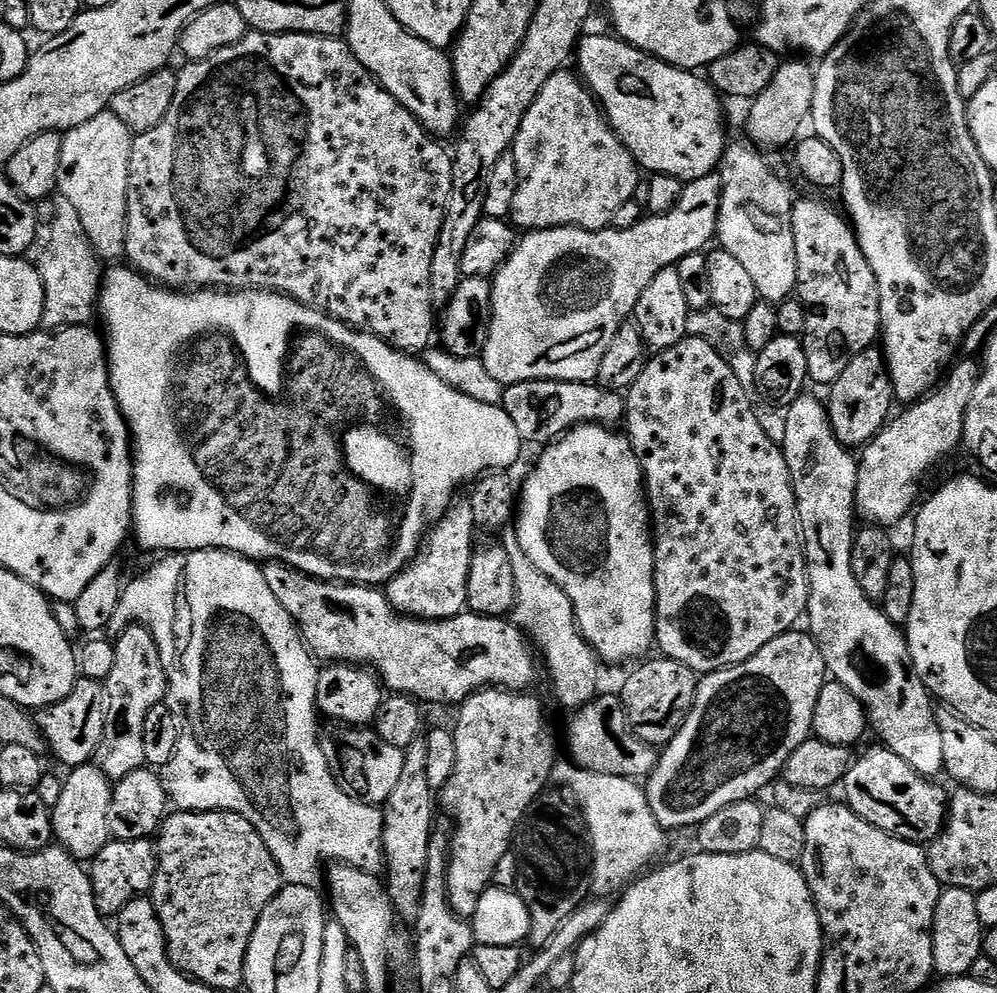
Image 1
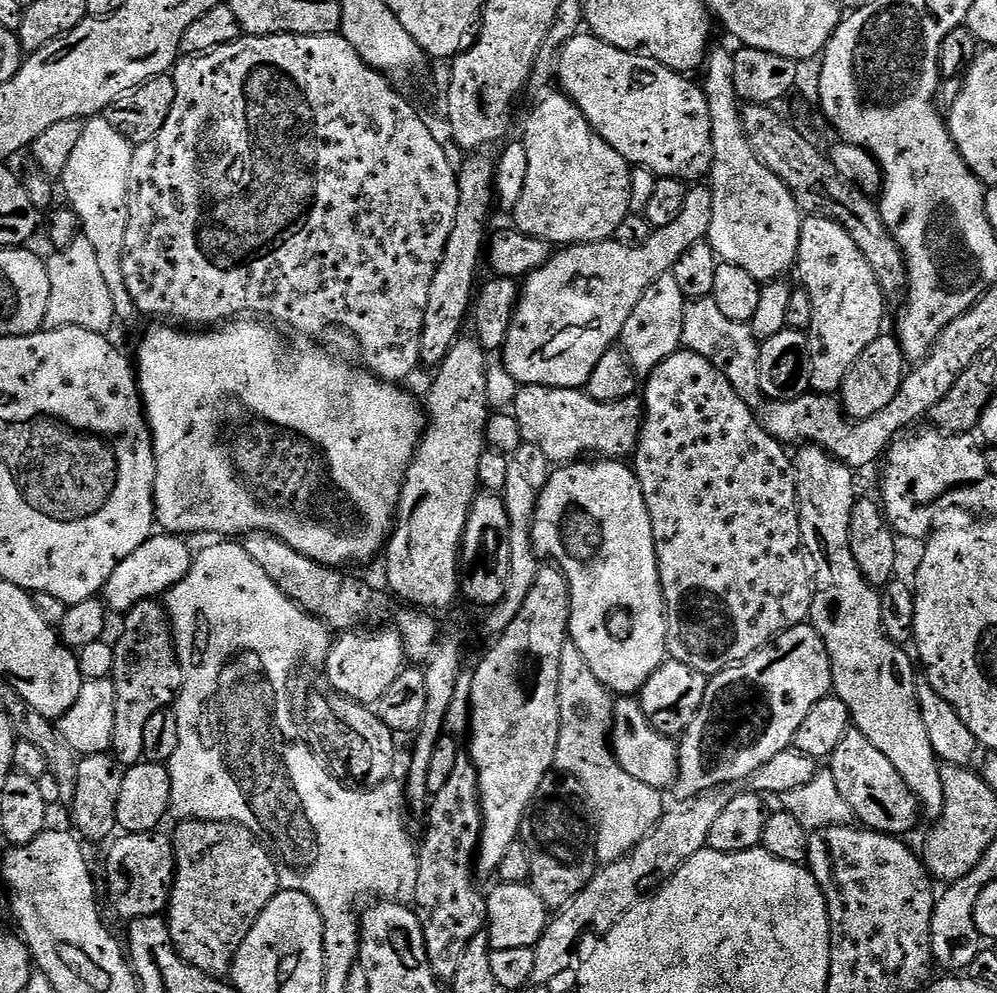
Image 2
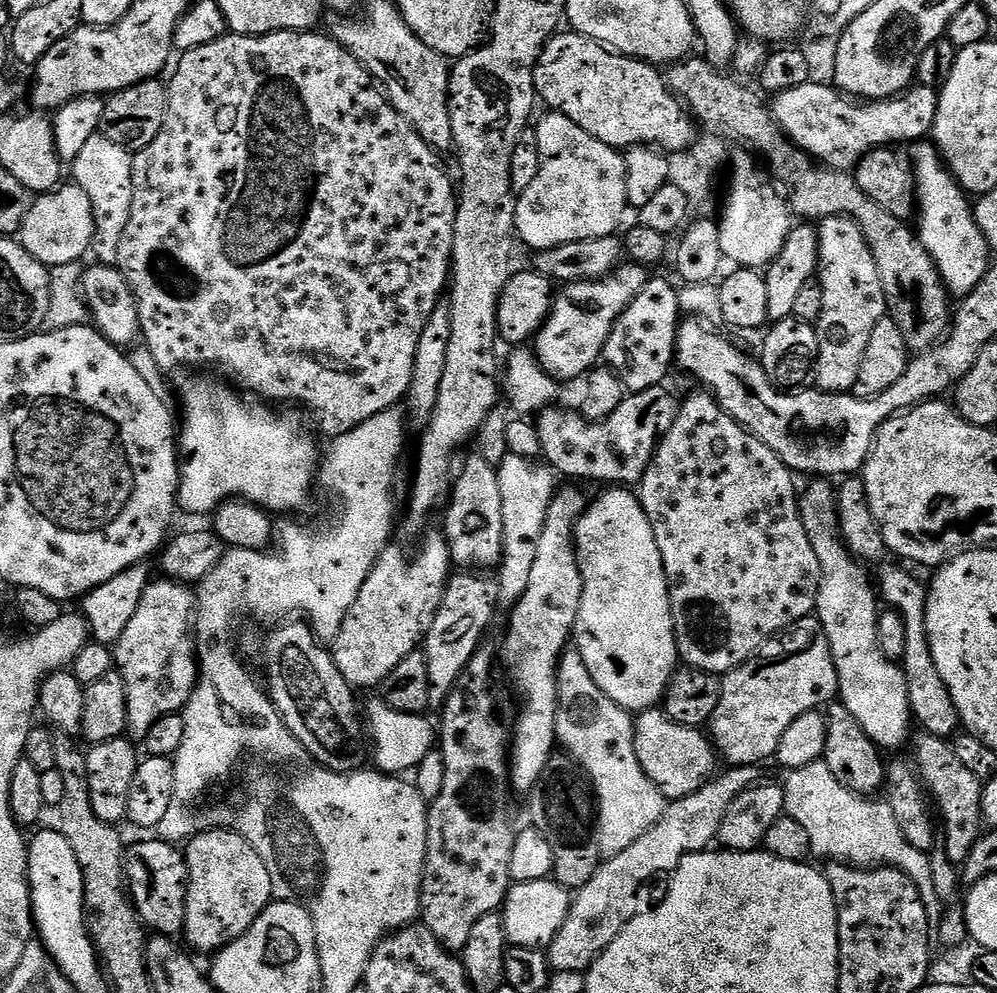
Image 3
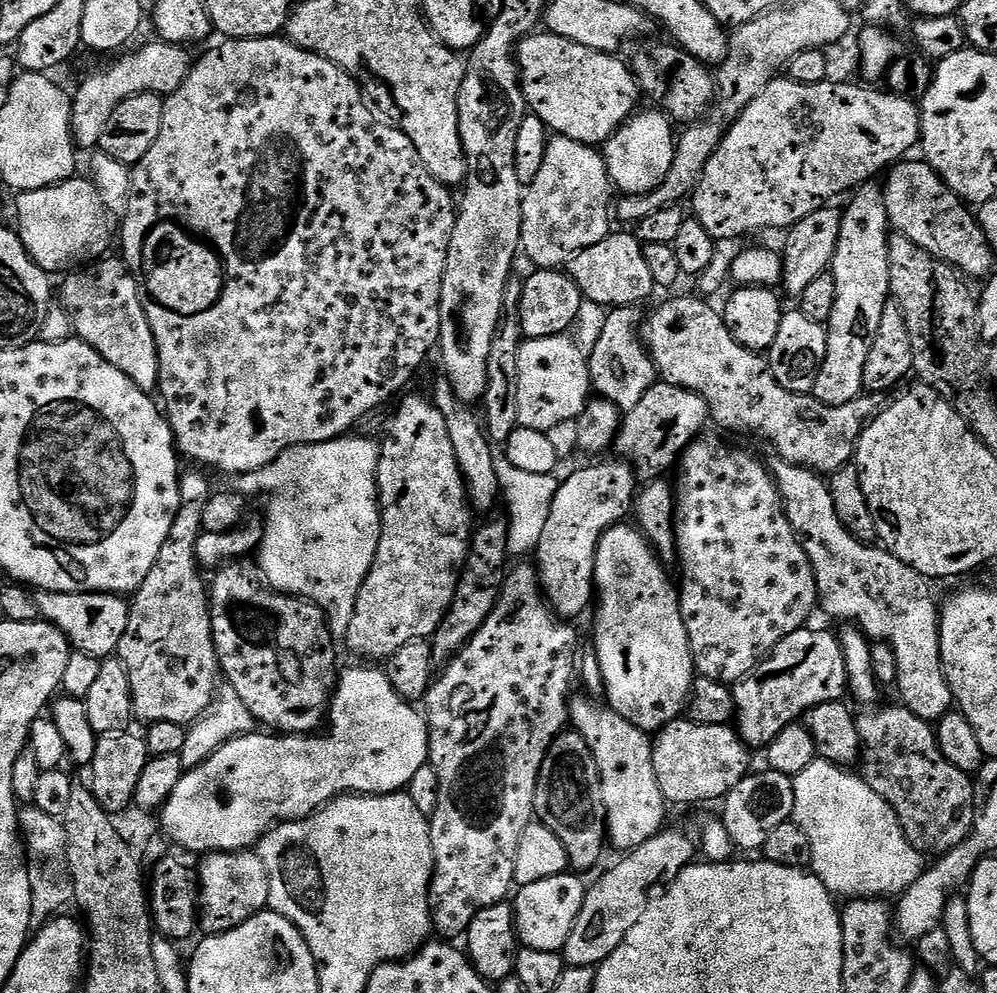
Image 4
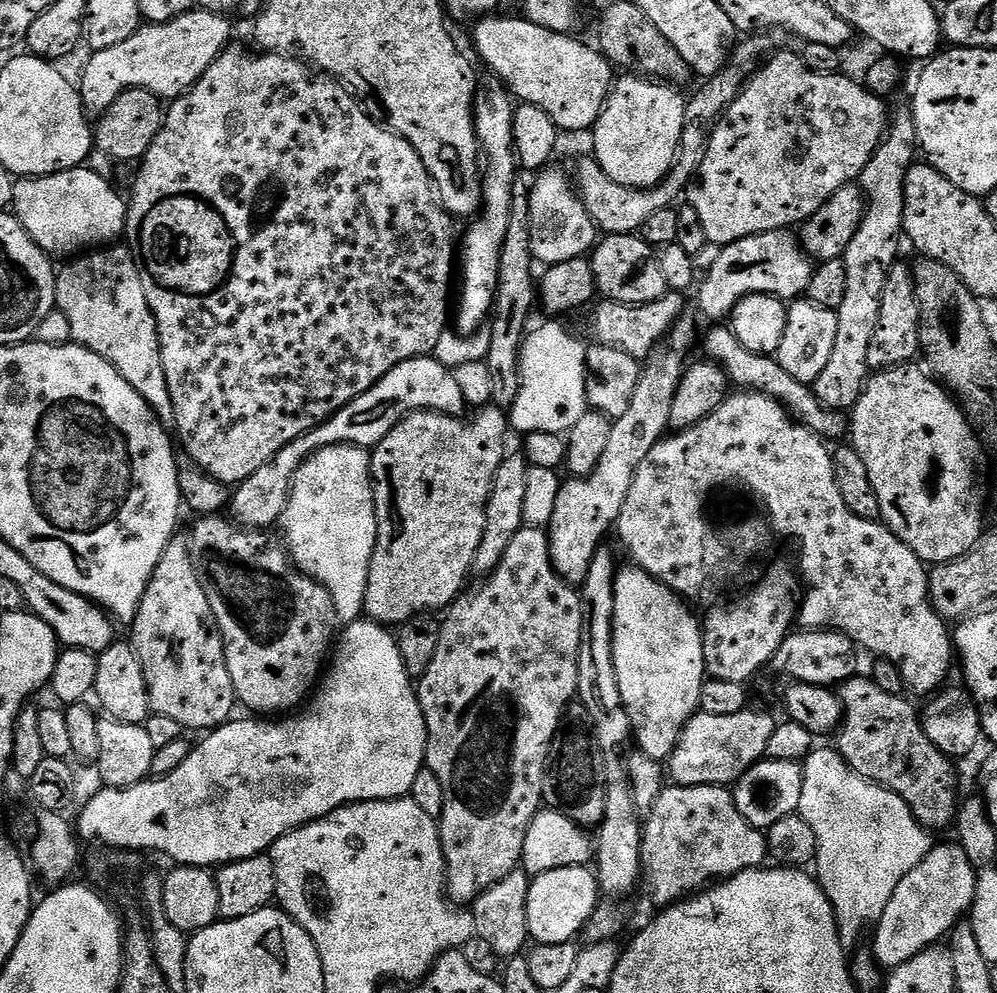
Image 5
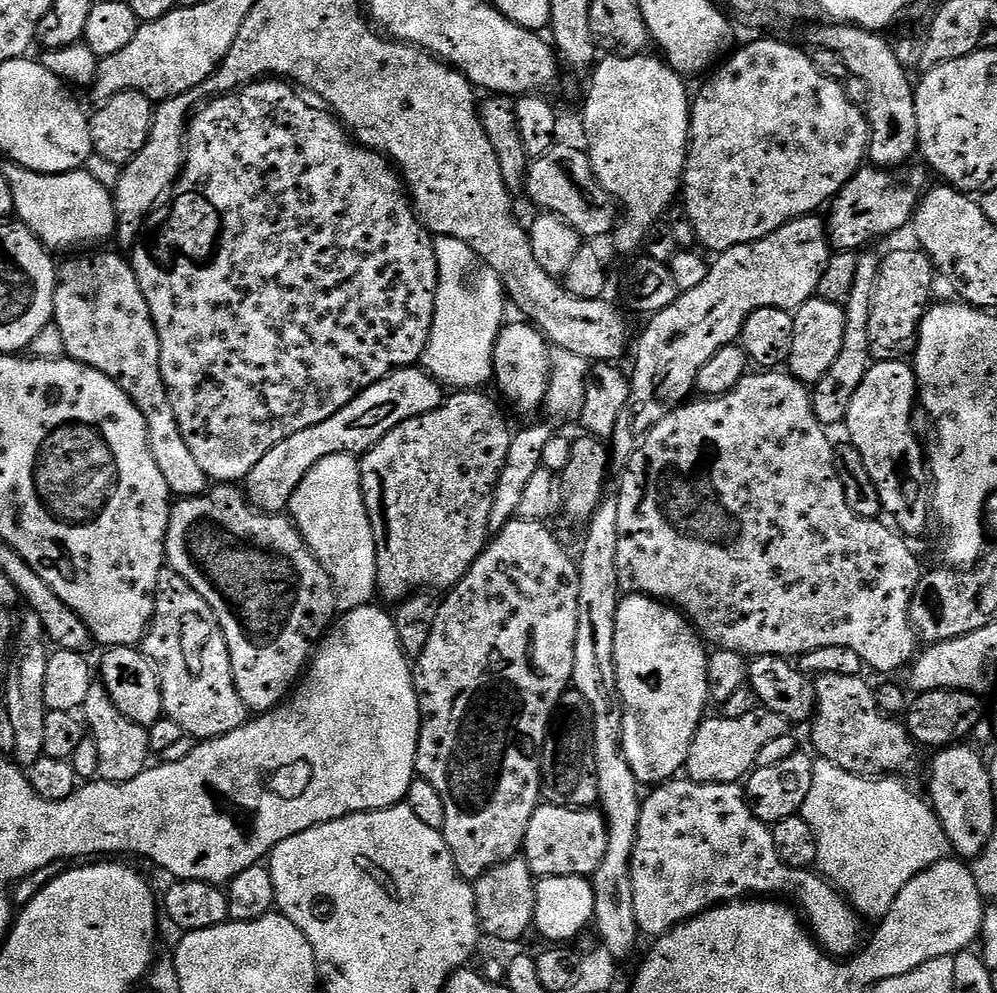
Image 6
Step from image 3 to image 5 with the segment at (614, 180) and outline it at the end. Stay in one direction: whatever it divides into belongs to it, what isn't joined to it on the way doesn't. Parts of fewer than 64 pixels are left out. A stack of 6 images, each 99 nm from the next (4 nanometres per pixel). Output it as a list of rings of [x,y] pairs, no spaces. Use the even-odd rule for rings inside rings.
[[[556,166],[549,167],[535,177],[528,197],[530,198],[528,215],[530,246],[533,257],[539,263],[541,260],[544,266],[551,266],[579,256],[587,257],[591,253],[598,240],[598,229],[590,218],[586,206],[580,201],[573,181],[569,177],[567,180]]]

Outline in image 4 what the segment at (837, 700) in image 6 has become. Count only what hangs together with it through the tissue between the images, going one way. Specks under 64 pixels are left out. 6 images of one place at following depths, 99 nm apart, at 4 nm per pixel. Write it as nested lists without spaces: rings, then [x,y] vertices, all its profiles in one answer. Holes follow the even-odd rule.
[[[868,706],[864,713],[856,716],[856,725],[860,731],[860,746],[862,749],[862,775],[864,780],[892,807],[894,814],[904,827],[908,841],[918,851],[931,854],[949,852],[954,846],[968,839],[974,822],[974,794],[976,785],[973,777],[967,772],[958,770],[951,762],[946,762],[946,754],[936,741],[936,729],[931,723],[918,718],[912,711],[903,706],[897,708],[880,708]]]

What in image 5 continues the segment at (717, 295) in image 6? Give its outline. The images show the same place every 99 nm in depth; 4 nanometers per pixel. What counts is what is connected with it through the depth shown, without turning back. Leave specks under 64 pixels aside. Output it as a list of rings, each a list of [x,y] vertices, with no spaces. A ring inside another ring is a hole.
[[[791,231],[763,232],[723,245],[717,252],[720,253],[716,261],[699,281],[700,293],[696,296],[697,310],[706,319],[716,320],[712,322],[727,321],[739,300],[759,292],[777,296],[785,302],[791,302],[807,293],[814,264]],[[685,314],[668,329],[668,334],[659,345],[658,351],[643,365],[638,378],[638,386],[634,390],[634,398],[630,398],[630,410],[626,410],[626,414],[612,420],[610,438],[606,451],[602,454],[602,459],[598,461],[598,466],[589,476],[568,478],[561,483],[558,498],[554,501],[554,514],[550,518],[546,531],[554,570],[560,576],[565,577],[569,584],[573,586],[583,584],[594,554],[605,543],[604,535],[615,529],[616,519],[622,514],[622,506],[626,506],[626,494],[630,494],[630,482],[634,482],[634,474],[638,470],[642,458],[646,458],[646,454],[650,454],[650,450],[654,450],[657,442],[663,440],[669,431],[674,394],[678,390],[680,379],[684,376],[686,365],[689,363],[688,355],[691,354],[695,344],[697,347],[696,320],[691,314]]]

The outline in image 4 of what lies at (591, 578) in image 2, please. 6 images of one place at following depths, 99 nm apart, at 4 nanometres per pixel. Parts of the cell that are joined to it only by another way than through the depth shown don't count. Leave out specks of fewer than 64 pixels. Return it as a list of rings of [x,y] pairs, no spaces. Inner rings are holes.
[[[617,522],[612,528],[608,528],[602,534],[602,538],[598,542],[598,550],[596,551],[596,594],[595,599],[598,603],[595,605],[596,612],[596,659],[600,663],[600,669],[603,672],[604,689],[606,691],[606,700],[611,707],[615,708],[619,716],[624,716],[627,720],[632,720],[642,729],[643,732],[655,734],[670,723],[671,720],[681,719],[682,713],[685,711],[688,703],[688,697],[692,694],[692,681],[697,675],[696,663],[692,657],[690,650],[690,638],[686,632],[686,626],[682,620],[680,613],[680,593],[677,585],[670,577],[664,573],[664,568],[660,565],[661,557],[654,551],[653,545],[647,536],[639,527],[633,526],[628,522]]]

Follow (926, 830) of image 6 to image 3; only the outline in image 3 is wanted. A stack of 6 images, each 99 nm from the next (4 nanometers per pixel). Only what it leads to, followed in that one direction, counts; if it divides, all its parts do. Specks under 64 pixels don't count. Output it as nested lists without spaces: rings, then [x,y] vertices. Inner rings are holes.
[[[824,759],[810,766],[791,769],[788,781],[783,781],[784,810],[806,829],[810,837],[812,856],[825,856],[828,862],[843,862],[853,866],[887,866],[904,872],[918,886],[918,894],[929,914],[941,907],[938,890],[934,890],[934,874],[930,874],[929,853],[907,840],[892,813],[891,803],[852,792],[834,774]]]

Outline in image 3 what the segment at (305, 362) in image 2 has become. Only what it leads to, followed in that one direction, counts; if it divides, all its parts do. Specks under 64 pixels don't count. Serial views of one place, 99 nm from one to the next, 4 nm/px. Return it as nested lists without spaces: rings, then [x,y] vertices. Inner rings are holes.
[[[208,374],[197,376],[200,377],[190,381],[184,388],[184,425],[181,423],[178,428],[179,507],[205,517],[215,513],[224,501],[233,498],[248,500],[272,514],[296,514],[292,512],[306,507],[312,496],[312,484],[314,488],[318,480],[318,448],[316,452],[315,438],[292,413],[295,411],[284,410],[279,416],[275,407],[260,402],[252,405],[251,399],[245,398],[223,379],[211,380]]]

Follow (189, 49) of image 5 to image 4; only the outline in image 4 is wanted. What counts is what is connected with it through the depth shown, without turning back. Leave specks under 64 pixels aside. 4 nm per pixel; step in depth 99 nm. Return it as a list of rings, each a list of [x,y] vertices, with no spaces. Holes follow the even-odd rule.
[[[159,38],[153,41],[153,44],[144,44],[133,52],[125,51],[120,54],[125,56],[117,55],[112,58],[117,60],[112,60],[105,68],[90,73],[71,93],[72,134],[81,149],[95,149],[99,145],[102,130],[106,122],[110,122],[110,114],[114,114],[114,110],[118,110],[118,106],[126,98],[143,92],[167,94],[182,86],[188,69],[194,63],[193,57],[188,57],[189,49],[184,44],[168,44]]]

